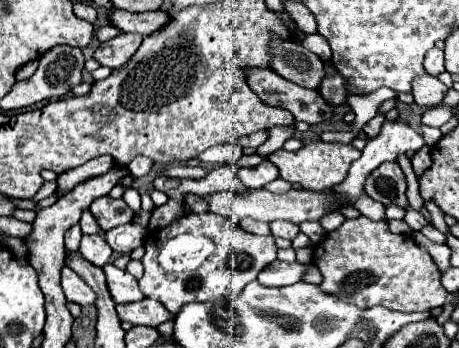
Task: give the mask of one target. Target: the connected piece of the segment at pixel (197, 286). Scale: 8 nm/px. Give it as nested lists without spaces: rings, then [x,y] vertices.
[[[186,214],[150,234],[144,248],[144,276],[138,280],[140,292],[146,298],[160,300],[174,316],[188,302],[236,298],[248,282],[256,280],[264,266],[276,260],[278,252],[272,234],[250,234],[230,218],[218,214]]]

